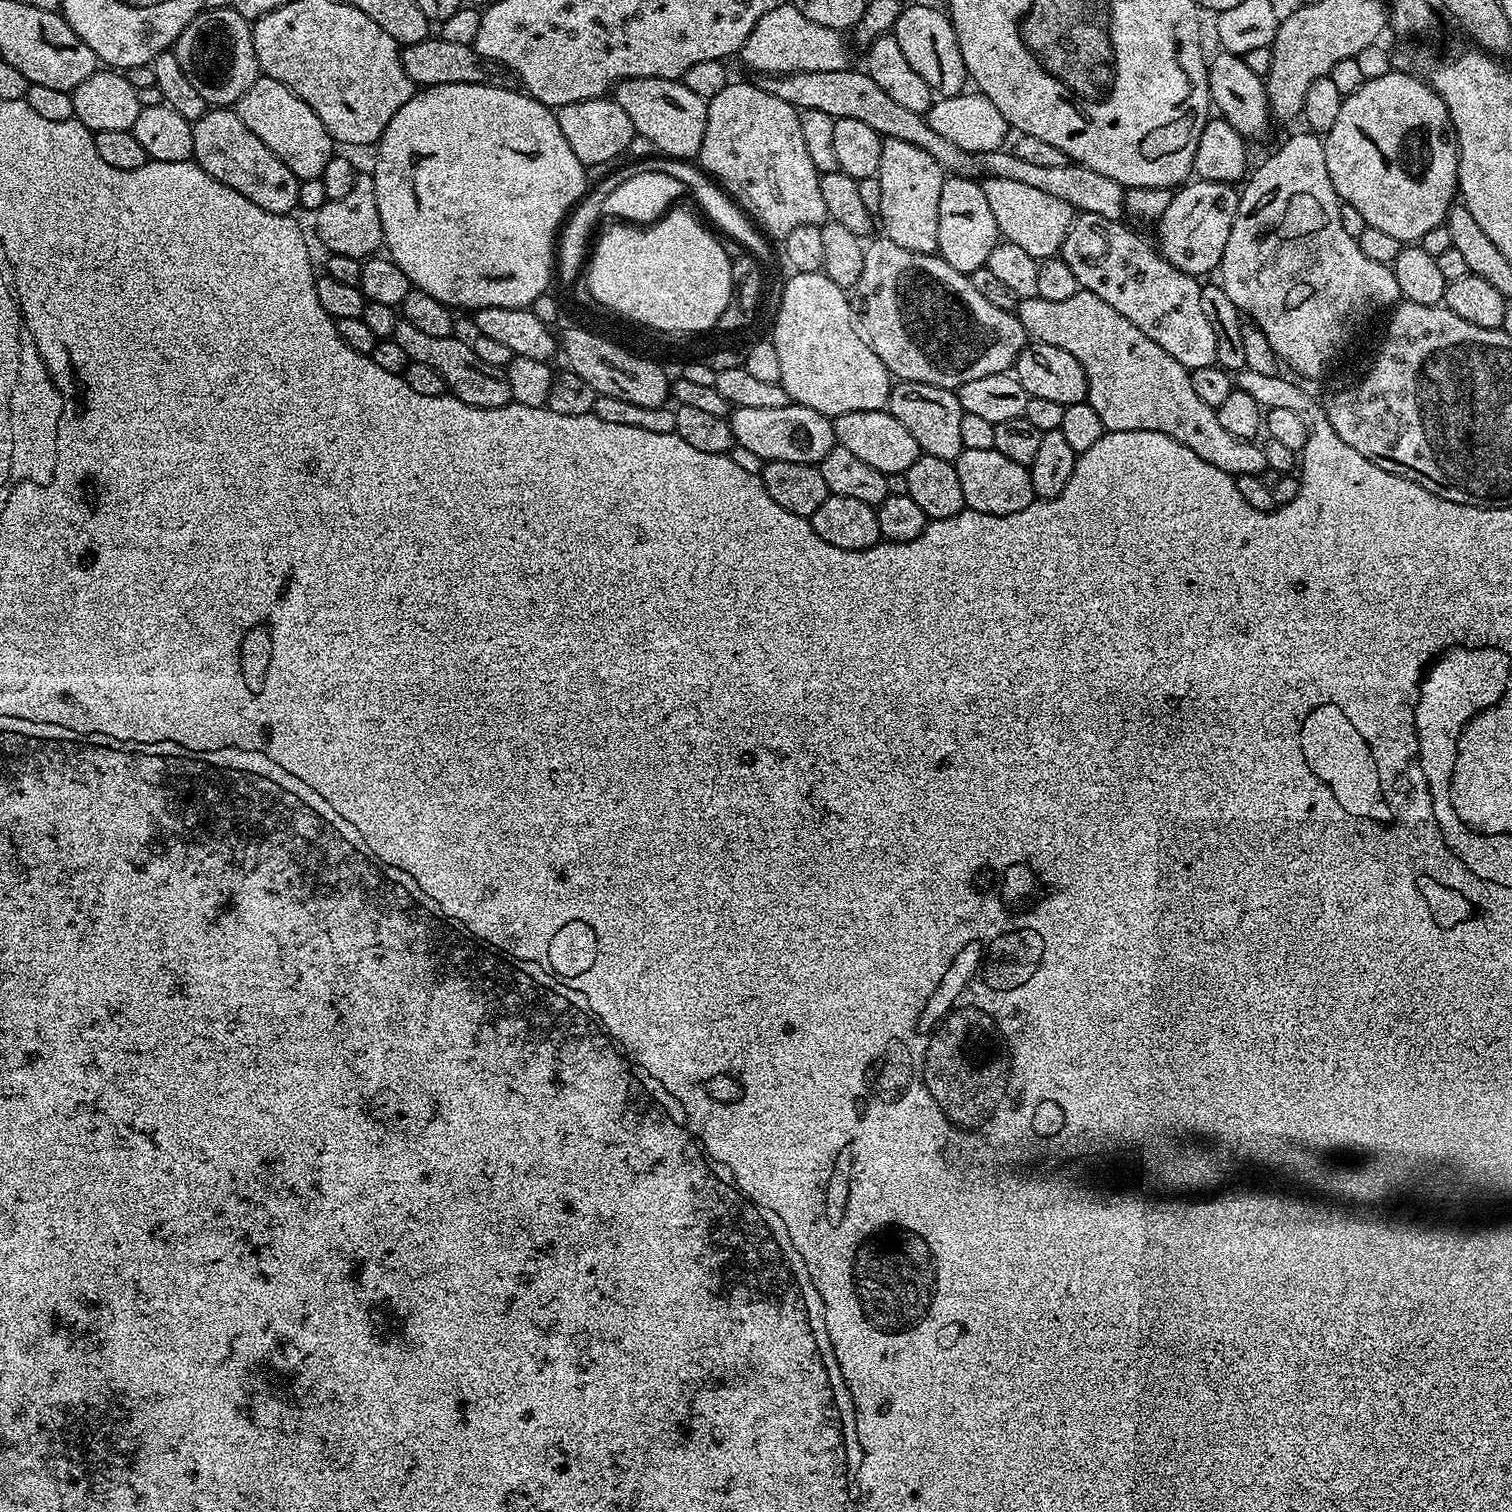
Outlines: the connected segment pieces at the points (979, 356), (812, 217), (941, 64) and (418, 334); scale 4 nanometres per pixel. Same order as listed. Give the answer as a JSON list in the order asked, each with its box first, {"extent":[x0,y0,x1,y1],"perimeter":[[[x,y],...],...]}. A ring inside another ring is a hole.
[{"extent":[850,238,1026,390],"perimeter":[[[887,238],[879,239],[865,247],[862,274],[850,290],[852,319],[897,381],[926,382],[955,390],[974,378],[1008,372],[1015,365],[1026,343],[1024,327],[1015,311],[999,308],[976,289],[971,275],[954,270],[938,254],[927,256],[902,250],[902,246],[894,246]]]},{"extent":[698,82,829,242],"perimeter":[[[729,82],[708,101],[706,134],[702,138],[698,164],[709,177],[719,181],[723,191],[741,209],[750,208],[751,214],[760,220],[776,242],[783,241],[790,230],[798,230],[798,226],[819,226],[829,219],[826,198],[822,198],[821,173],[814,166],[802,138],[800,112],[790,106],[790,102],[782,102],[782,98],[774,98],[774,94],[762,90],[759,83]]]},{"extent":[894,4,969,97],"perimeter":[[[912,4],[901,7],[900,17],[896,19],[894,34],[906,62],[914,66],[915,72],[930,86],[933,93],[941,97],[959,96],[969,83],[968,71],[962,62],[962,50],[958,46],[952,17],[947,11],[931,8],[928,4]]]},{"extent":[391,322,512,408],"perimeter":[[[397,322],[391,334],[391,339],[406,350],[409,361],[422,362],[422,366],[430,366],[442,378],[445,389],[456,396],[464,404],[475,408],[501,408],[512,403],[510,382],[503,368],[495,368],[478,359],[471,343],[467,339],[456,340],[455,335],[446,338],[434,338],[430,334],[422,334],[422,330],[414,330],[414,326]]]}]

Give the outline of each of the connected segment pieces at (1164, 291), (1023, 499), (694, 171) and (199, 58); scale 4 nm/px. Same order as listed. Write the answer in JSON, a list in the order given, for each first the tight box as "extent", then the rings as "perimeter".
[{"extent":[1059,212,1216,369],"perimeter":[[[1081,212],[1075,217],[1069,232],[1061,245],[1059,255],[1074,270],[1077,285],[1085,292],[1098,294],[1102,302],[1110,302],[1122,318],[1130,318],[1146,338],[1158,342],[1170,358],[1174,358],[1186,369],[1201,368],[1216,364],[1216,347],[1214,346],[1214,330],[1210,322],[1206,322],[1202,311],[1202,284],[1199,279],[1182,270],[1178,270],[1166,258],[1160,255],[1155,247],[1152,248],[1136,232],[1131,232],[1120,220],[1102,218],[1098,214]]]},{"extent":[954,448,1037,516],"perimeter":[[[966,448],[954,463],[958,470],[958,482],[962,485],[965,509],[995,516],[1018,514],[1018,510],[1026,510],[1026,506],[1030,506],[1033,500],[1037,499],[1028,468],[1006,458],[1006,454],[998,454],[996,448],[990,450]]]},{"extent":[593,158,764,256],"perimeter":[[[651,158],[651,159],[641,159],[639,162],[628,162],[625,168],[613,167],[612,173],[609,176],[604,176],[596,185],[593,186],[593,198],[596,202],[603,202],[608,198],[608,196],[613,193],[618,186],[621,186],[622,182],[626,182],[628,178],[637,177],[638,174],[642,174],[644,171],[658,171],[660,174],[666,174],[667,177],[673,177],[682,182],[685,189],[697,200],[698,203],[704,207],[704,212],[717,224],[718,227],[724,231],[733,241],[739,242],[744,245],[745,249],[750,250],[756,256],[760,256],[764,252],[764,248],[760,245],[760,236],[743,220],[740,215],[742,215],[741,209],[737,207],[735,203],[695,163],[678,160],[675,158]]]},{"extent":[174,6,261,106],"perimeter":[[[230,6],[199,12],[176,39],[174,51],[190,86],[194,86],[210,106],[235,105],[261,75],[260,63],[254,54],[252,24]]]}]

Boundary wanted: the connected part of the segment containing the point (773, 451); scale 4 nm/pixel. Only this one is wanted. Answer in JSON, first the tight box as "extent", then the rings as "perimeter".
{"extent":[728,402,837,465],"perimeter":[[[790,402],[781,409],[735,408],[728,418],[732,437],[739,447],[751,450],[764,461],[802,462],[819,465],[830,450],[837,447],[835,423],[813,407]]]}

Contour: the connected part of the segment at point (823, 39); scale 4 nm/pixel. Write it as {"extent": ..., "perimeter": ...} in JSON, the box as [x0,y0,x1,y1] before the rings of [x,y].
{"extent":[738,2,850,76],"perimeter":[[[785,2],[782,6],[770,10],[770,14],[762,14],[762,18],[758,18],[738,56],[739,59],[744,59],[745,66],[753,68],[756,74],[785,76],[788,72],[842,70],[850,64],[848,44],[844,38],[833,28],[810,22],[806,14],[802,14],[791,2]]]}

